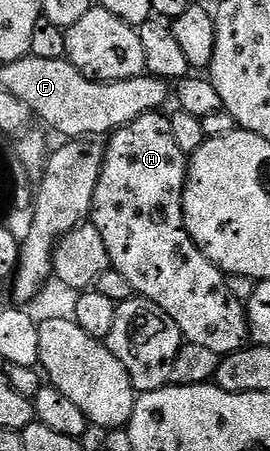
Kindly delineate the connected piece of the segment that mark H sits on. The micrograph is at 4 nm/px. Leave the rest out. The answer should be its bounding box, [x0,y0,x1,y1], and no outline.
[91,111,251,355]

